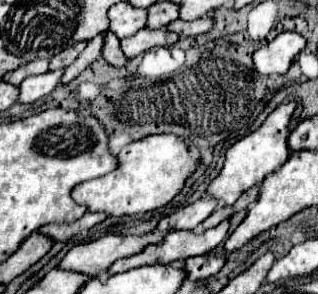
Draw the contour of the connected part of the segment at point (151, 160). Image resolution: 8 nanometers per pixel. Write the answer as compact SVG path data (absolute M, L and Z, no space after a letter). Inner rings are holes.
M148 135L122 147L118 153L116 171L76 185L72 189L72 199L84 205L88 211L102 211L110 217L148 213L166 205L180 193L184 179L196 169L196 161L198 159L188 153L180 137Z

